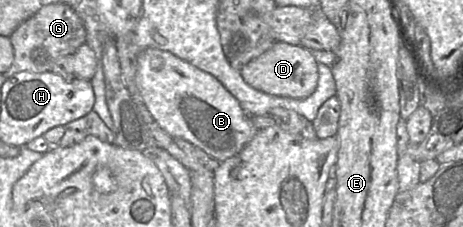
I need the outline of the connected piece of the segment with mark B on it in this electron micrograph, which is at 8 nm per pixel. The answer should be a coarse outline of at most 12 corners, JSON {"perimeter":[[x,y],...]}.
{"perimeter":[[142,50],[136,83],[162,130],[218,162],[257,133],[214,76]]}

